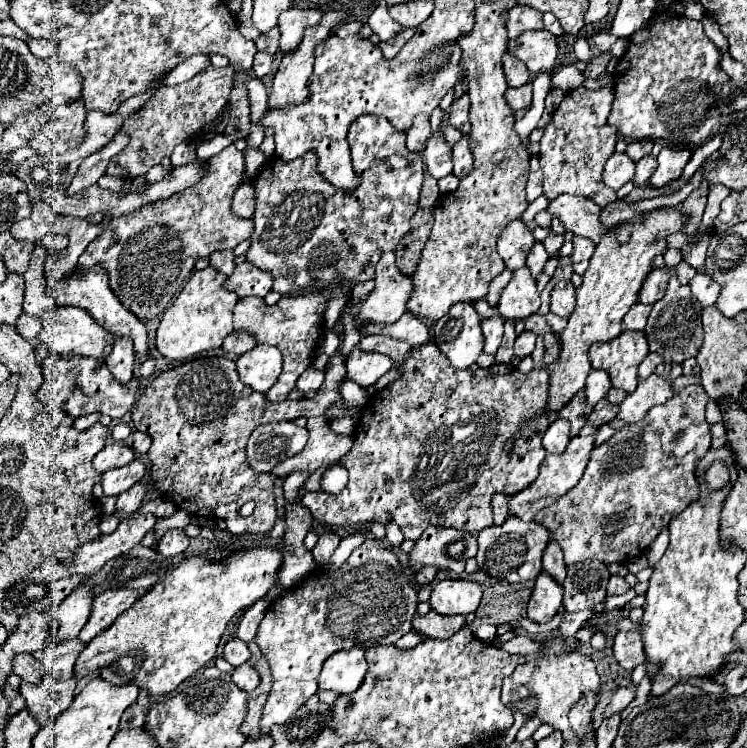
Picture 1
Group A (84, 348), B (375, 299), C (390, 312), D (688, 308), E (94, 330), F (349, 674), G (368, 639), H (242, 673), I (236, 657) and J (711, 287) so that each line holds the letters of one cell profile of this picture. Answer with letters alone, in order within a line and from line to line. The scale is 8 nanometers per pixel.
A E
B C
D
F
G
H
I
J

